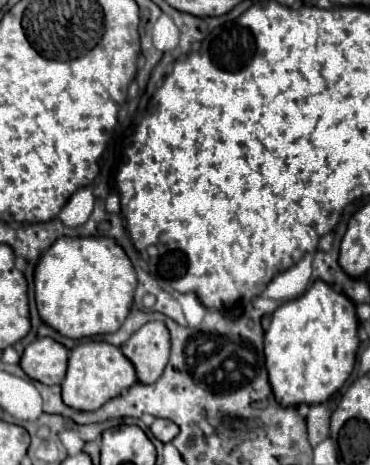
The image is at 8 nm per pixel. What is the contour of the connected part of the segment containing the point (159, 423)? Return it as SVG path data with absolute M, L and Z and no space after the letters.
M156 418L154 420L154 424L150 426L150 432L160 440L160 442L170 442L178 432L180 432L180 428L174 424L174 422L170 422L170 420L164 420L164 418Z

